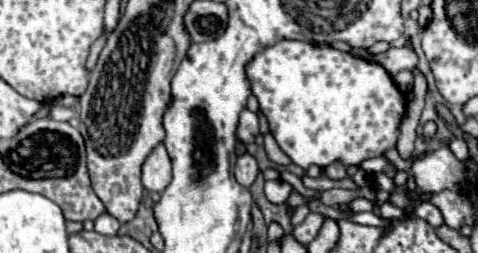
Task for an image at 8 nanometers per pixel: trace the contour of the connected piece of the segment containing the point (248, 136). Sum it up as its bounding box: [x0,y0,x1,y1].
[237,110,259,142]

